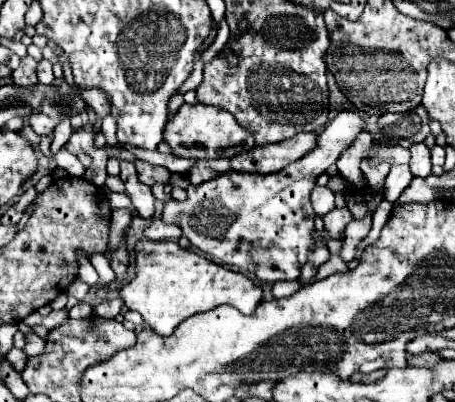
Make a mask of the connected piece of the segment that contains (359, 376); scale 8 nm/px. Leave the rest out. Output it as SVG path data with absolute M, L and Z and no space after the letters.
M386 369L376 370L369 374L363 374L357 371L350 377L350 380L354 383L373 383L382 379L386 375L386 372Z

